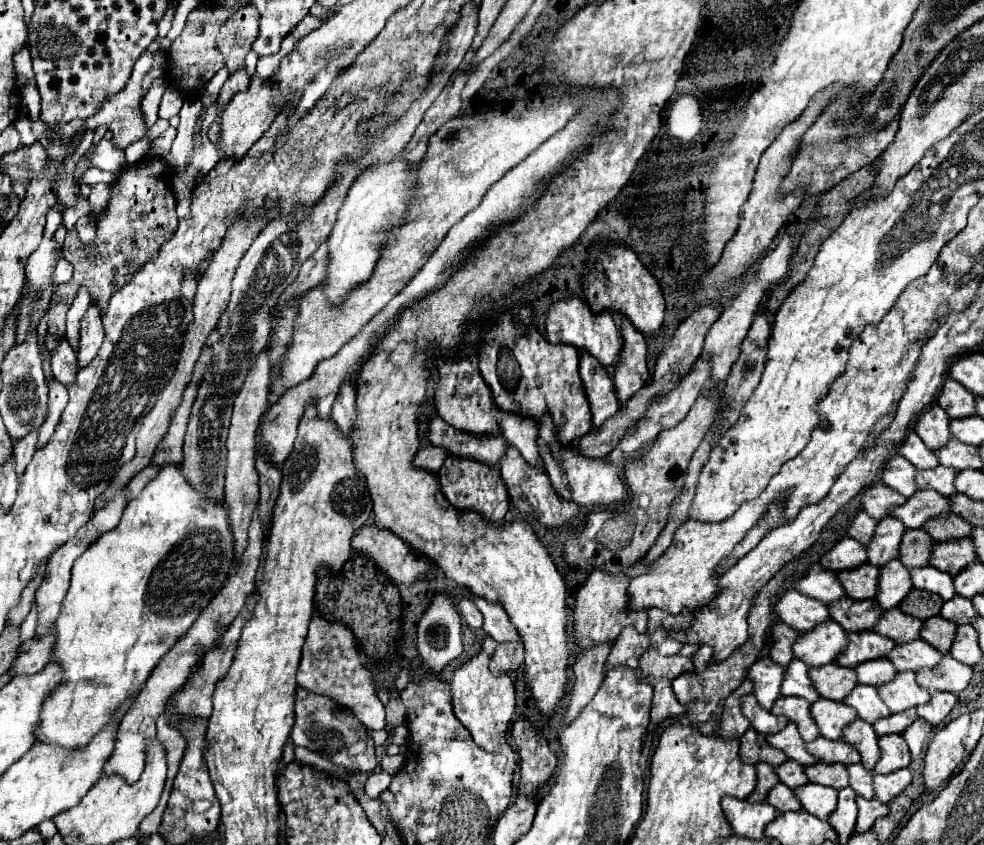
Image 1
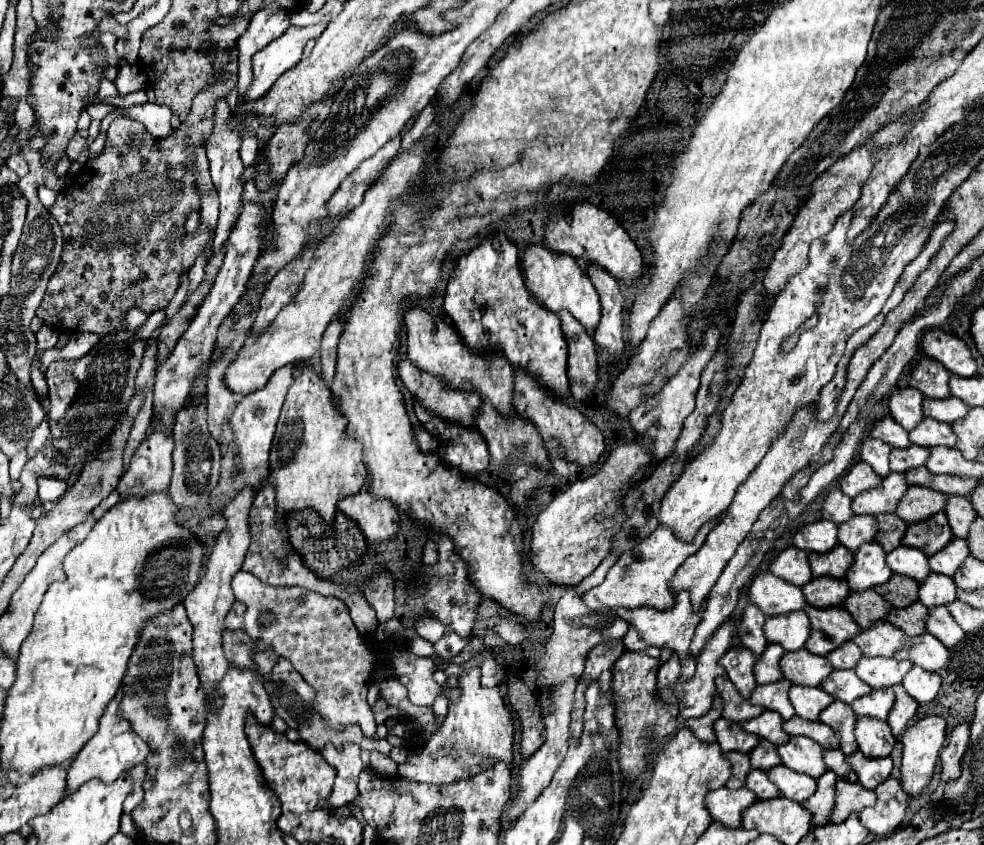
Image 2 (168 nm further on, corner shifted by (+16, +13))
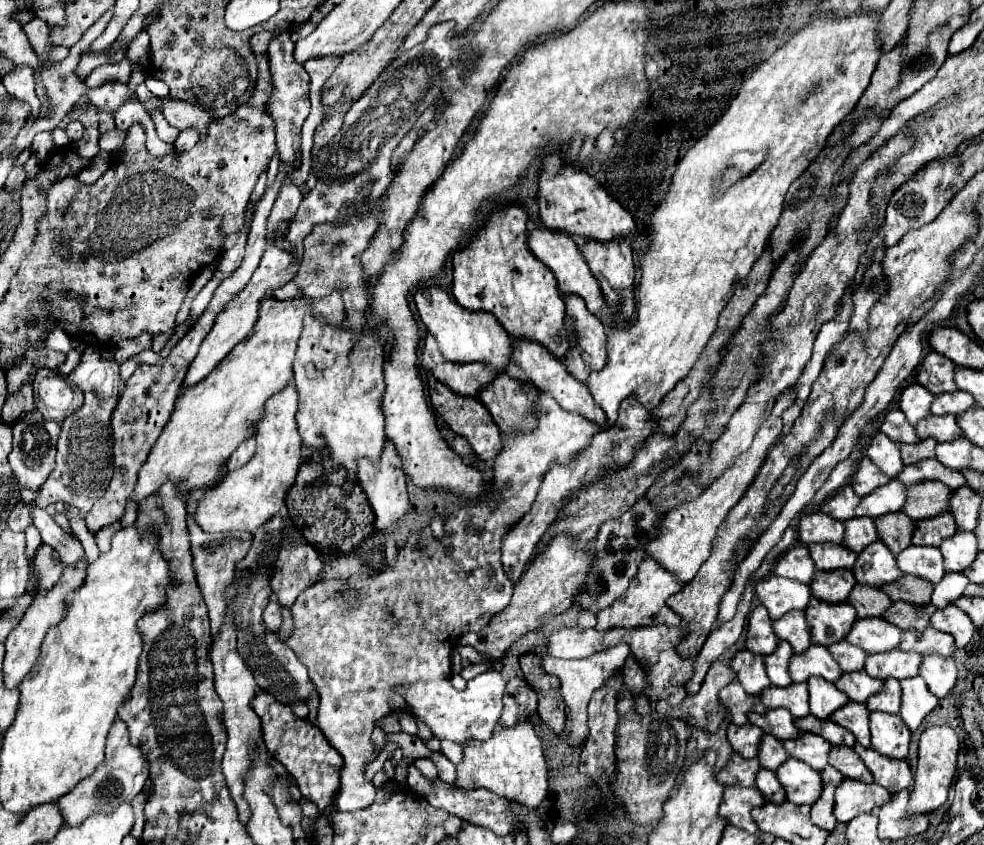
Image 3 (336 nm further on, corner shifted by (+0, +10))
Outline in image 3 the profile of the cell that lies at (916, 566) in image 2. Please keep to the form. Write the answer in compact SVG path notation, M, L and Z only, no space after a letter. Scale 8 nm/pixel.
M910 545L906 551L896 555L896 563L902 573L928 579L934 585L944 577L942 553L936 547Z

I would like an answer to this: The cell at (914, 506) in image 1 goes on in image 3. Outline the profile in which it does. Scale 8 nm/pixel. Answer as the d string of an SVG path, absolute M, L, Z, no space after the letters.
M892 479L888 485L878 487L870 495L862 497L862 503L856 507L856 515L878 519L880 515L902 511L906 503L906 495L908 495L906 485L900 483L900 479Z

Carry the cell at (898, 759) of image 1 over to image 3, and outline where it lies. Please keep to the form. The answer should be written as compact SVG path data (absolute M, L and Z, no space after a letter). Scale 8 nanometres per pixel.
M870 713L870 733L874 751L894 759L906 759L910 731L900 715Z

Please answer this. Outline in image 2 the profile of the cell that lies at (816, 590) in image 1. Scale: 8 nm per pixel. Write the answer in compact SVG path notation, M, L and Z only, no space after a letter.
M788 546L772 560L770 572L776 574L778 578L784 578L790 584L804 586L806 582L812 580L812 572L810 572L810 564L808 564L808 552L796 548L796 546Z

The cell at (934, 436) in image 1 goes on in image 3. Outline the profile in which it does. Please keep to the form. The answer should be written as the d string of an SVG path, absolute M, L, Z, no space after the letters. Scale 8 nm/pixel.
M910 383L904 393L900 395L900 411L904 407L904 415L910 425L918 425L920 419L930 415L930 405L932 405L934 395L922 387L920 383Z

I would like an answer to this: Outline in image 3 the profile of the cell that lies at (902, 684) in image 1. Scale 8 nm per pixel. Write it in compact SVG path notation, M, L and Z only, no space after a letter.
M896 649L890 653L868 655L864 671L872 677L902 681L908 677L916 677L920 673L920 663L922 663L922 655L904 653L904 651Z

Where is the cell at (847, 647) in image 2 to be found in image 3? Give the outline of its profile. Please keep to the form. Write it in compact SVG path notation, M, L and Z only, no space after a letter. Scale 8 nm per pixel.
M848 641L832 645L830 653L838 661L842 671L860 671L860 669L864 669L864 661L868 657L866 651L862 651L860 647L856 647L856 645L848 643Z

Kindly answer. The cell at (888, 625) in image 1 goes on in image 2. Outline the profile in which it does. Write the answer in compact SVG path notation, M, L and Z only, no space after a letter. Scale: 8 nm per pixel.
M862 590L862 592L852 592L844 600L844 608L852 614L854 622L860 628L868 628L876 620L884 620L884 614L890 608L890 604L884 604L884 598L874 590Z

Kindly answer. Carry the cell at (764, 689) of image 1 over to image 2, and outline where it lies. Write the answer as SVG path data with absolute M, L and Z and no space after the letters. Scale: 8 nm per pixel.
M736 646L730 648L722 658L720 664L726 670L726 676L730 678L730 682L736 686L736 690L748 698L752 694L752 690L756 688L756 680L754 680L754 664L756 664L756 654L748 652L748 648Z

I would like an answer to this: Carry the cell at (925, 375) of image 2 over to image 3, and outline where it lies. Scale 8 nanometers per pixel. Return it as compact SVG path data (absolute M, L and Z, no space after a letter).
M932 351L930 355L926 355L924 363L920 363L916 379L920 385L924 385L934 395L954 393L954 391L958 391L958 387L954 383L954 369L956 369L956 365L950 359Z

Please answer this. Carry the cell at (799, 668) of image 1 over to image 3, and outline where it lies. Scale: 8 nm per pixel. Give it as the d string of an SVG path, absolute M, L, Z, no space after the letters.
M780 641L778 647L776 647L776 651L764 659L766 671L768 671L768 677L770 677L772 685L776 685L776 687L788 687L792 683L792 679L788 675L788 661L790 661L792 655L794 655L792 647L788 643Z

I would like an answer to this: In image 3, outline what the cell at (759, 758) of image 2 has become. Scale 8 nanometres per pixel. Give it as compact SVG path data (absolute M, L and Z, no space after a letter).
M764 733L762 741L760 741L760 753L758 753L758 759L760 759L760 765L762 765L764 769L776 771L776 769L788 759L788 753L784 751L782 741L778 741L776 737Z

